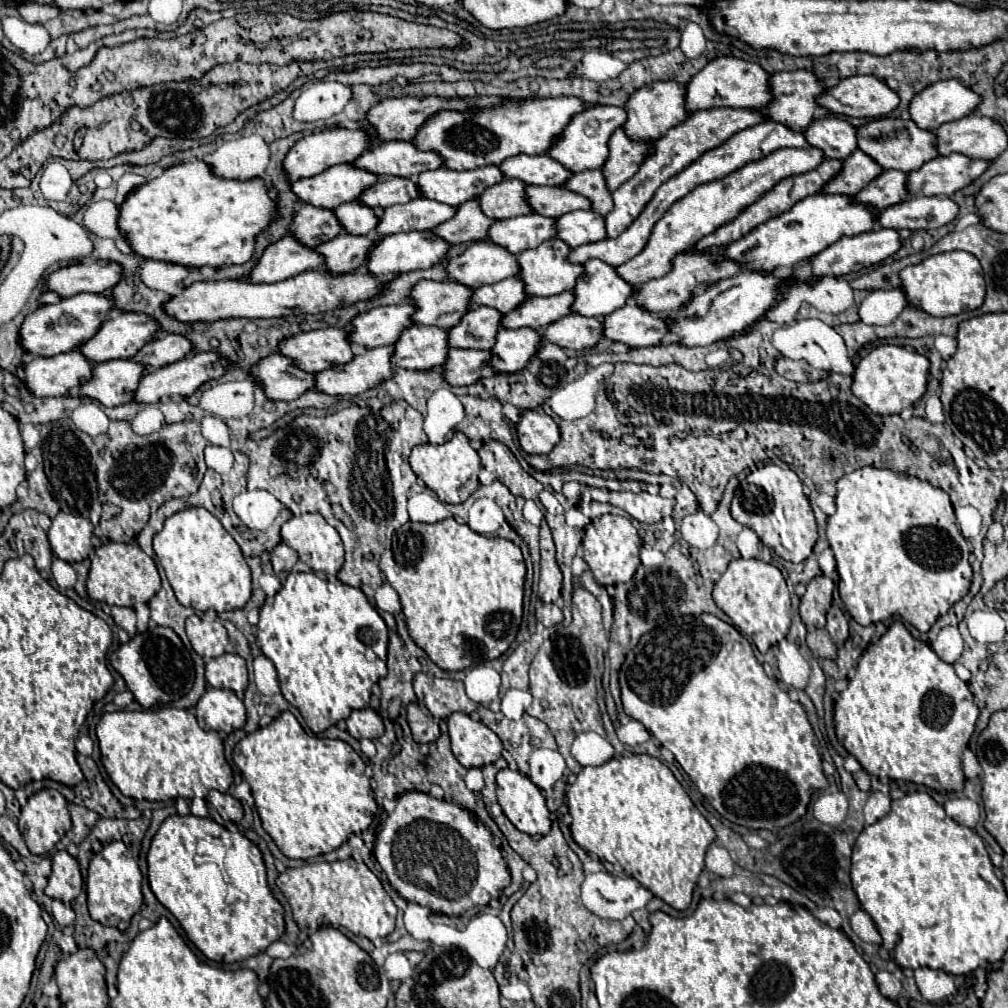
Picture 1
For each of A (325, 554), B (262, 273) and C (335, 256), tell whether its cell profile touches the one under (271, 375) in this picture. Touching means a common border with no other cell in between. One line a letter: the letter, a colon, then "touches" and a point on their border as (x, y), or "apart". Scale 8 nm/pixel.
A: apart
B: apart
C: apart

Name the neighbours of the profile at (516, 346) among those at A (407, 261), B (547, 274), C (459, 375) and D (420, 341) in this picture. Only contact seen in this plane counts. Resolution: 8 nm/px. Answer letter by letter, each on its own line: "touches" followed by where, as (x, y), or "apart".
A: apart
B: apart
C: touches (488, 357)
D: apart

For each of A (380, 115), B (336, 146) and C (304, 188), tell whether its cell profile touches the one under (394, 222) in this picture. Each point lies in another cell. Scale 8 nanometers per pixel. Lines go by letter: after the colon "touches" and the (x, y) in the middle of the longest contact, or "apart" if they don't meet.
A: apart
B: apart
C: apart

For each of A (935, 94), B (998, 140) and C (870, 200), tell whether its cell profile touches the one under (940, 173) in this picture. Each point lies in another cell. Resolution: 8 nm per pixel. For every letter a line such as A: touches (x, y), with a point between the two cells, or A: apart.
A: apart
B: touches (964, 156)
C: touches (904, 185)

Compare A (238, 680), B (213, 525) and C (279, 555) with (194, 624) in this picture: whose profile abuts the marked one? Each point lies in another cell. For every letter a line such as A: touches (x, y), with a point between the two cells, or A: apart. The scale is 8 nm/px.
A: touches (216, 656)
B: touches (210, 609)
C: apart

